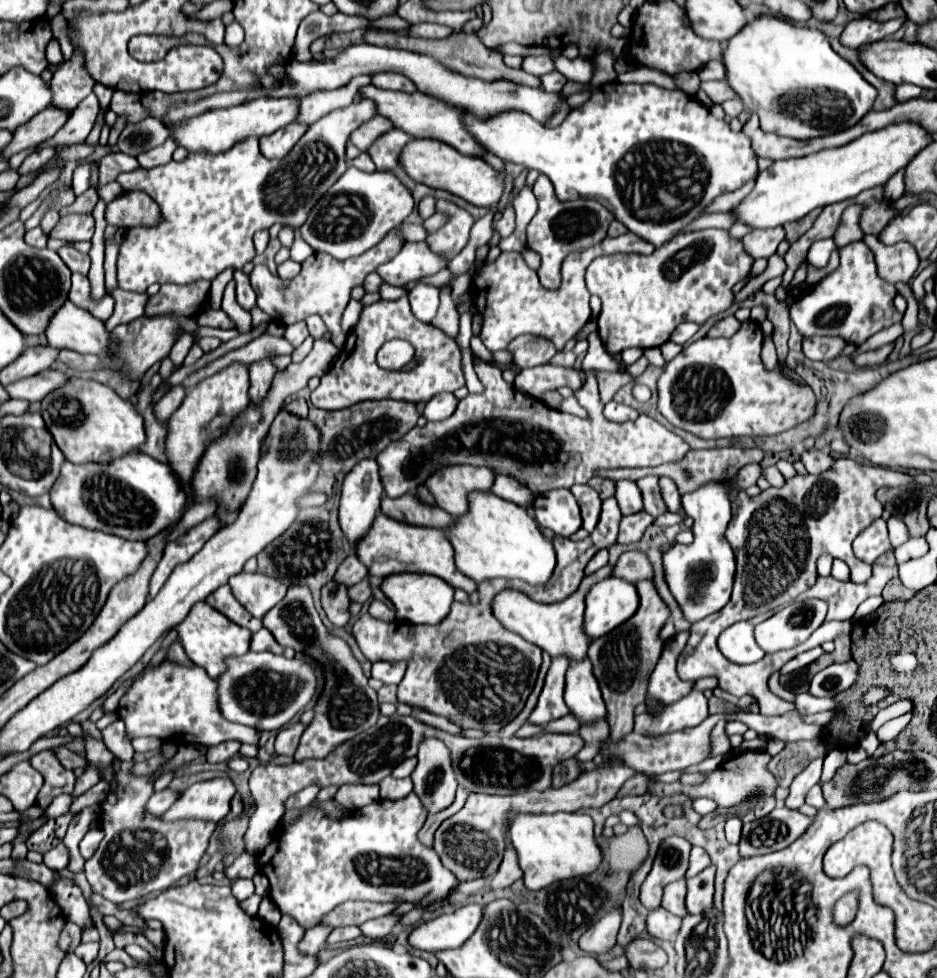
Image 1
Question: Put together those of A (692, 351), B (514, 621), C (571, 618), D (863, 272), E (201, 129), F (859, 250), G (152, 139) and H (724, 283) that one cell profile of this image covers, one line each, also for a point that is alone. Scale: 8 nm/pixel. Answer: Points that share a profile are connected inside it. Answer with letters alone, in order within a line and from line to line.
A
B C
D F
E
G
H

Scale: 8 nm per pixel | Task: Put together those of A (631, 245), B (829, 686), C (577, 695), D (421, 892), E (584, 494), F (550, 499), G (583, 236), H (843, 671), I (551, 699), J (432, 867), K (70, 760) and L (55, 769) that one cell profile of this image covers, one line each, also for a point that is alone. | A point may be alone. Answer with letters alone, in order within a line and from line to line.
A
B H
C
D J
E
F
G
I
K
L

